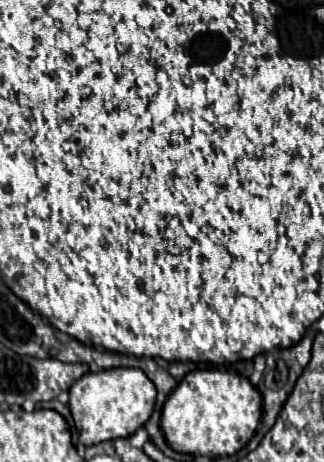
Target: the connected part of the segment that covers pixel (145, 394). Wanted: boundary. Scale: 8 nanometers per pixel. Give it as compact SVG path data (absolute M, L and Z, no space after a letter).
M108 368L88 372L70 386L70 412L78 430L78 440L84 446L98 442L128 438L150 418L154 410L156 388L140 368Z

